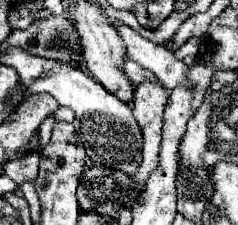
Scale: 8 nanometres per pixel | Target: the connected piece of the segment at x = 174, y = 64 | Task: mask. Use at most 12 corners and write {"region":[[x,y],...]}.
{"region":[[113,21],[127,57],[171,91],[187,85],[187,65],[163,45]]}

